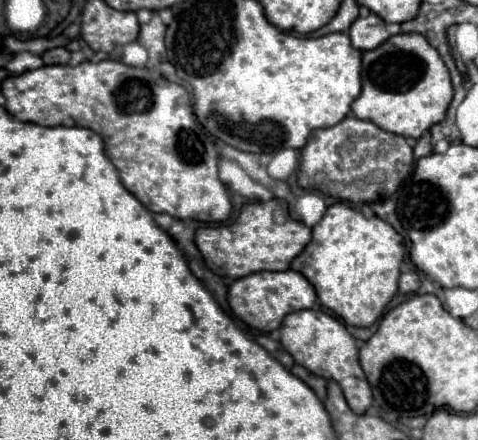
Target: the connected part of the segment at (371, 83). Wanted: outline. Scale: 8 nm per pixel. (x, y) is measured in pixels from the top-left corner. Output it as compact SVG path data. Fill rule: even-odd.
M398 33L398 35L392 35L378 49L362 53L362 93L352 103L352 113L360 119L376 123L384 131L418 139L424 131L428 131L432 125L444 119L446 109L452 101L452 95L454 91L452 91L450 73L442 57L426 41L426 37L422 37L420 33Z

